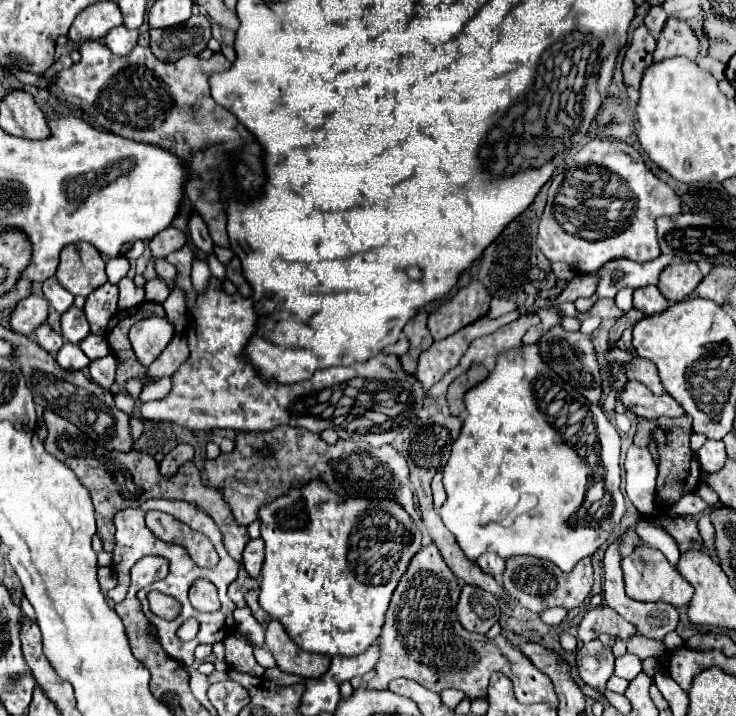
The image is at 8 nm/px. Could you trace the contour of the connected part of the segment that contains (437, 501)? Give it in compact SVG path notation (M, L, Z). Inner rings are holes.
M440 472L436 474L436 478L432 478L432 494L434 494L434 508L438 510L446 500L446 492L442 486L442 474Z

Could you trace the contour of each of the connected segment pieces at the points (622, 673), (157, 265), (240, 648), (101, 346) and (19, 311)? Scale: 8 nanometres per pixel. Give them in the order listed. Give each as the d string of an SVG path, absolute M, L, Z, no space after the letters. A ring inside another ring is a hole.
M626 654L615 660L614 675L620 676L624 680L634 680L640 674L640 670L642 670L640 658L634 654Z
M156 260L154 262L154 270L156 270L156 274L158 274L158 278L162 278L164 282L168 282L170 286L172 286L172 282L174 282L174 278L176 278L176 268L168 262L168 260Z
M230 636L224 640L224 644L226 644L226 662L230 668L240 670L244 674L252 674L252 676L264 674L264 668L254 660L252 648L248 642L244 642L236 636Z
M88 334L80 344L82 352L90 358L90 360L98 360L102 356L106 356L110 352L108 344L106 344L106 338L104 336L98 336L98 334Z
M30 294L26 300L20 300L12 312L10 328L18 334L32 334L48 318L48 300L36 294Z

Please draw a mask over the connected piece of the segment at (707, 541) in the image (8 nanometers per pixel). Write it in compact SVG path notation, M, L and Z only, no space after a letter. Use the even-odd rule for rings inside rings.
M701 514L699 521L697 522L698 530L700 535L703 539L703 544L705 547L706 552L712 556L713 558L716 557L714 547L715 547L715 540L714 540L714 527L711 523L710 515L709 514Z

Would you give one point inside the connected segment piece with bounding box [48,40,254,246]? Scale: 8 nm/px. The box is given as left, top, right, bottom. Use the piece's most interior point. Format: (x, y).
(169, 105)

